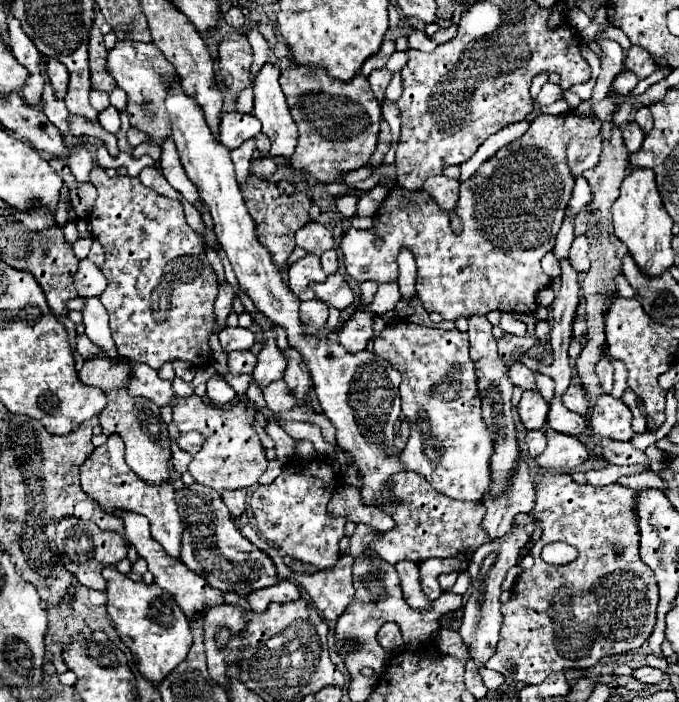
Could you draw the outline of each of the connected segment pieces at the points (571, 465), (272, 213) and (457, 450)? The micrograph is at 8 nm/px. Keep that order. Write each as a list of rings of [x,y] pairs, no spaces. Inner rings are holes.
[[[546,430],[548,446],[536,458],[536,464],[546,470],[574,470],[588,460],[586,446],[568,434],[560,434],[554,430]]]
[[[250,176],[248,182],[242,184],[240,188],[242,188],[242,194],[244,194],[246,208],[248,208],[250,216],[256,222],[256,236],[258,236],[258,240],[262,242],[264,248],[270,250],[274,264],[278,268],[284,268],[288,264],[288,256],[292,254],[292,250],[296,246],[294,244],[296,230],[302,228],[306,222],[310,222],[308,210],[312,206],[312,200],[306,194],[302,194],[302,192],[296,192],[296,194],[280,192],[274,182],[260,180],[256,176]]]
[[[400,320],[388,324],[378,338],[374,340],[374,354],[388,360],[394,368],[402,372],[400,396],[402,396],[402,414],[410,424],[410,440],[400,454],[400,460],[406,470],[422,474],[430,486],[454,500],[482,500],[484,492],[490,486],[490,456],[494,452],[494,440],[486,422],[482,420],[482,400],[478,392],[478,378],[474,372],[474,360],[468,354],[466,332],[460,330],[436,330],[422,324],[412,324]]]

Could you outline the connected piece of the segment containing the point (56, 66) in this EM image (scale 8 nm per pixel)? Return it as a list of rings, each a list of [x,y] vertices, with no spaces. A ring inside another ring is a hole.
[[[48,58],[48,76],[50,76],[50,82],[54,84],[56,98],[64,98],[66,90],[68,90],[68,72],[66,72],[66,68],[58,60]]]

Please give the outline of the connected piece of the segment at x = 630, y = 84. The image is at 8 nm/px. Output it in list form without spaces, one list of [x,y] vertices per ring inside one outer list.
[[[622,70],[614,80],[614,90],[618,94],[628,96],[636,84],[638,84],[638,76],[634,76],[634,72],[630,72],[630,70]]]

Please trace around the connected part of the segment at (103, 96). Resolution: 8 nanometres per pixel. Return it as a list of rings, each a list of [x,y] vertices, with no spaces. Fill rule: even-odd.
[[[92,90],[90,92],[90,104],[100,112],[104,108],[110,106],[110,100],[108,100],[108,94],[106,92],[98,92],[98,90]]]

